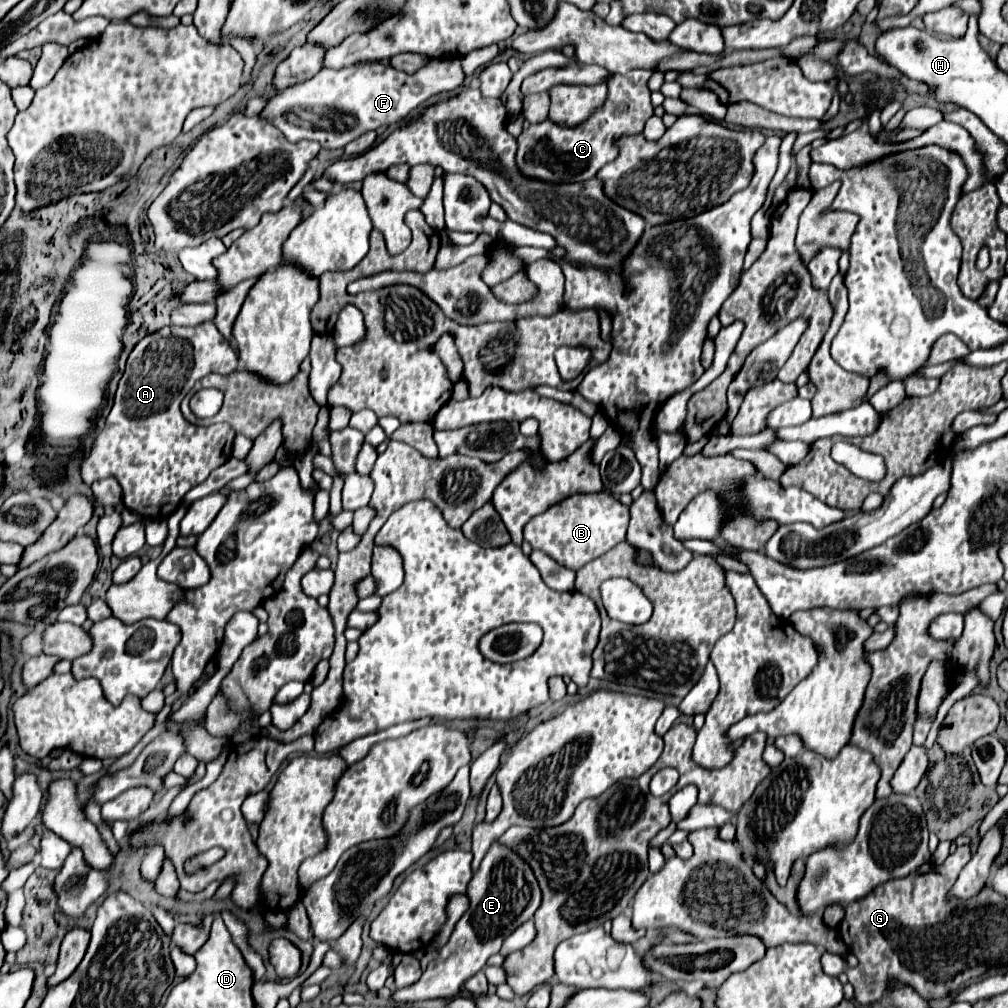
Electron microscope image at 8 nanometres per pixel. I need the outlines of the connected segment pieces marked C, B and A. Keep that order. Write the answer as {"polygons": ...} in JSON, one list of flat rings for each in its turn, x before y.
{"polygons":[[[632,70,630,74,610,74,606,78,606,86,608,86,606,102,598,110,594,110,594,114,586,118,584,124,578,124,574,128,562,128,552,120,544,120,540,124,530,124,528,128,524,128,522,134,518,136,518,154,516,154,516,164,520,172,546,182,582,182,582,180,594,178,604,164,612,162,618,156,618,146,614,146,616,138,640,134,646,120,654,114,654,108,650,104,650,90,646,86,650,76,652,76,652,70]],[[574,494,566,500,550,506,544,514,536,516,524,526,524,540,532,548,544,550,558,564,578,570,586,562,606,554,612,546,626,540,626,522,630,520,628,506,624,506,610,494]],[[204,322,196,328,166,326,142,338,136,344,136,348,130,352,124,376,120,378,120,384,114,396,114,408,108,414,106,426,92,442,88,456,80,462,82,480,86,484,92,484,94,480,114,476,122,486,122,504,128,510,148,518,170,516,180,506,184,494,190,488,204,482,214,468,218,468,232,456,232,442,236,436,236,432,226,423,207,427,192,426,190,422,184,420,180,412,180,402,192,390,196,380,212,372,227,375,236,368,238,368,238,358,234,360,234,348,230,346,230,342,226,342,226,338,222,338,214,322]]]}

